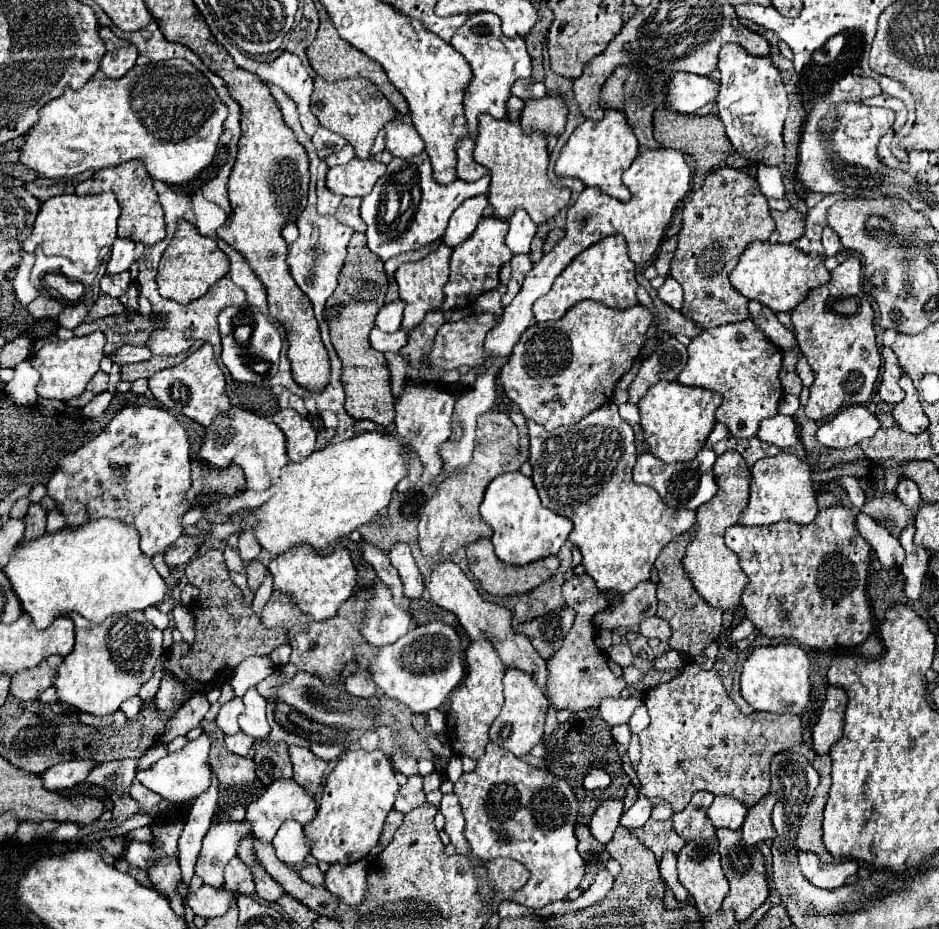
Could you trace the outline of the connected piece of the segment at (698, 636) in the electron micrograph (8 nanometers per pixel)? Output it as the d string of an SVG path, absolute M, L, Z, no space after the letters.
M690 528L688 532L676 536L670 544L666 544L666 548L662 548L660 556L656 558L656 568L660 574L660 582L658 582L658 614L662 620L666 620L672 628L672 636L668 640L670 648L678 650L680 654L686 656L698 656L702 654L702 650L712 644L716 640L716 636L720 634L722 628L722 610L710 606L694 588L690 576L686 574L684 566L682 566L682 556L684 550L688 546L688 542L694 538L696 528Z

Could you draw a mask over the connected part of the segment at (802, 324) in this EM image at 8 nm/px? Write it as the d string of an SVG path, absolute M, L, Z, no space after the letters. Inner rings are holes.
M852 256L832 270L832 280L808 292L808 296L792 310L794 334L802 354L814 370L814 384L810 386L810 400L804 406L810 420L824 420L834 416L840 408L852 404L866 404L874 392L882 366L881 354L874 334L872 300L861 289L862 262ZM857 296L861 302L856 314L844 316L830 310L830 300Z

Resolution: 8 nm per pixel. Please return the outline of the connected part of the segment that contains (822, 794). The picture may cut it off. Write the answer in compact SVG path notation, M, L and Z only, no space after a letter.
M820 778L820 784L816 788L812 802L808 804L808 812L800 824L798 838L796 838L796 846L800 850L814 852L824 862L830 862L830 854L826 852L822 842L822 810L828 798L828 790L830 790L830 778Z

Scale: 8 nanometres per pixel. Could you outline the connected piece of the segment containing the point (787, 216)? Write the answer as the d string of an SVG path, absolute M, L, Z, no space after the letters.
M788 208L786 212L772 210L772 218L776 222L776 230L780 234L782 244L790 244L792 240L798 240L804 234L804 220L802 214L798 214L794 208Z

